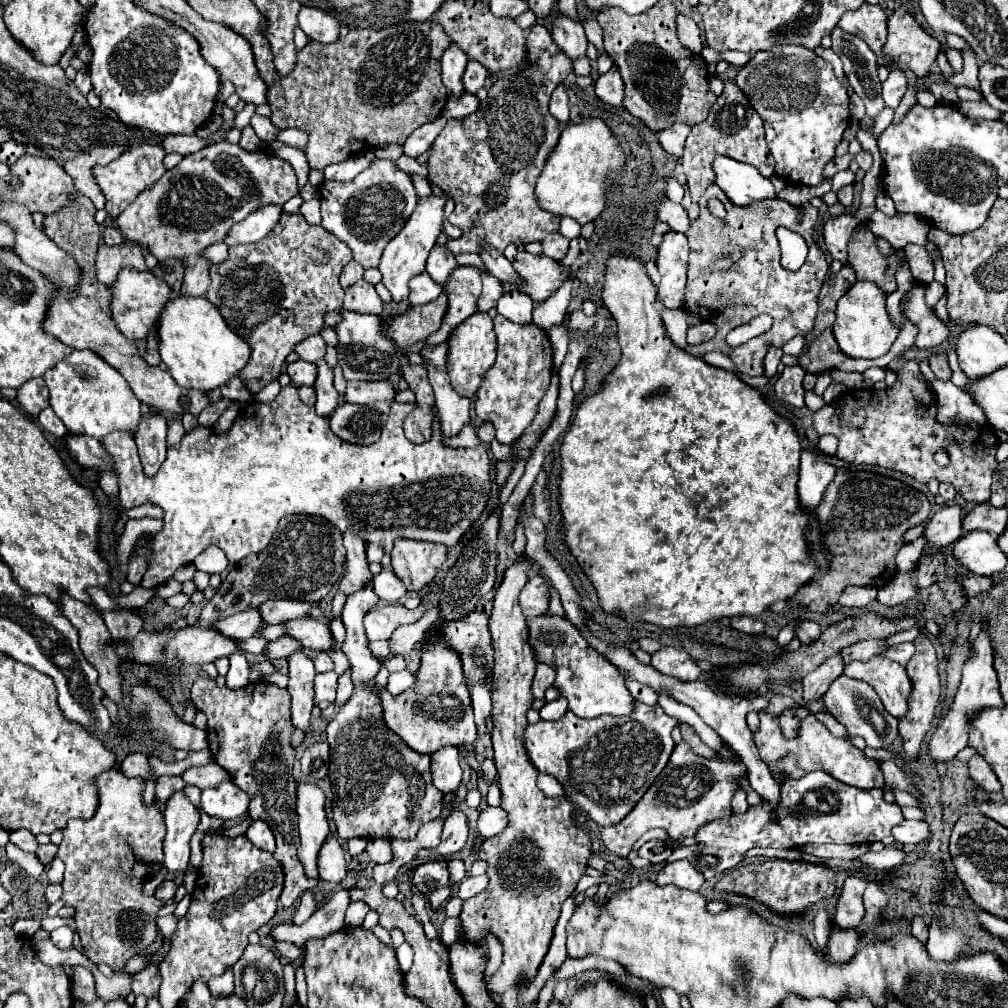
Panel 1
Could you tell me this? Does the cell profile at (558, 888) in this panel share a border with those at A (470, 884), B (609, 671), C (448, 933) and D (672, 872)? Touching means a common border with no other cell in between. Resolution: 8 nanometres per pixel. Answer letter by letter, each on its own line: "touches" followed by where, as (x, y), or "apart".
A: touches (480, 891)
B: touches (529, 644)
C: touches (460, 928)
D: apart

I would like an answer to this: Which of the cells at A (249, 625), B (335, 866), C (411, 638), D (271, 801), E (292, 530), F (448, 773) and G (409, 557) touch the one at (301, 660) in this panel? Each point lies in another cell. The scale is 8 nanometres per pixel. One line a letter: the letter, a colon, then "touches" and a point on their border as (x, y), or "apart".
A: apart
B: apart
C: apart
D: touches (289, 708)
E: apart
F: apart
G: apart

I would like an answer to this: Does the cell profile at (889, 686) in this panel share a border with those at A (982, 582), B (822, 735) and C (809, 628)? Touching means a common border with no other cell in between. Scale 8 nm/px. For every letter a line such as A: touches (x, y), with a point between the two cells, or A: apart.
A: apart
B: apart
C: apart

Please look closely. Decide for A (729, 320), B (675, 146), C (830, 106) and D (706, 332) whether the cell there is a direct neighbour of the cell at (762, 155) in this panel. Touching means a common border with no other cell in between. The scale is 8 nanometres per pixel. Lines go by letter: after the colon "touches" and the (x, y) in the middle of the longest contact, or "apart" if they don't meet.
A: touches (704, 191)
B: touches (684, 143)
C: touches (762, 120)
D: apart

